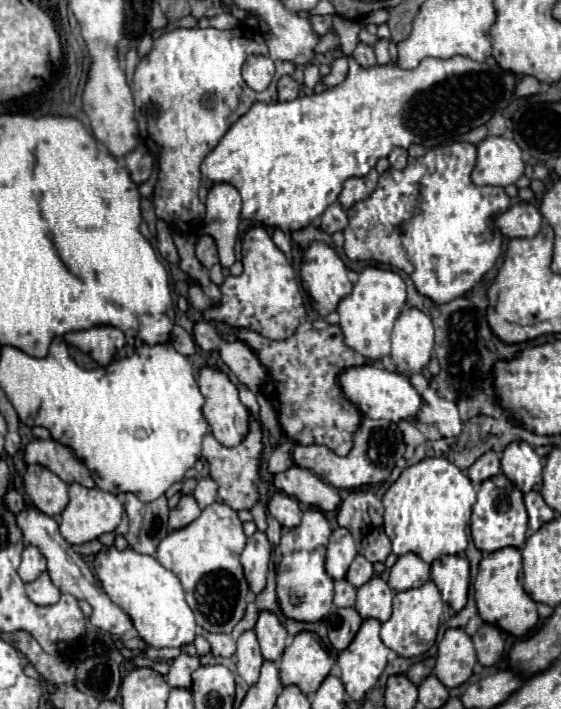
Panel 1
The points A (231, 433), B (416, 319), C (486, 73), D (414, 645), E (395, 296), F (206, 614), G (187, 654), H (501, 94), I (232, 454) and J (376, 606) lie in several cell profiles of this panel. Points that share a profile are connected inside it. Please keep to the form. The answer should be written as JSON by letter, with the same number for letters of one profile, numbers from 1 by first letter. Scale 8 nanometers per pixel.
{"A":1,"B":2,"C":3,"D":4,"E":5,"F":6,"G":7,"H":3,"I":8,"J":9}

